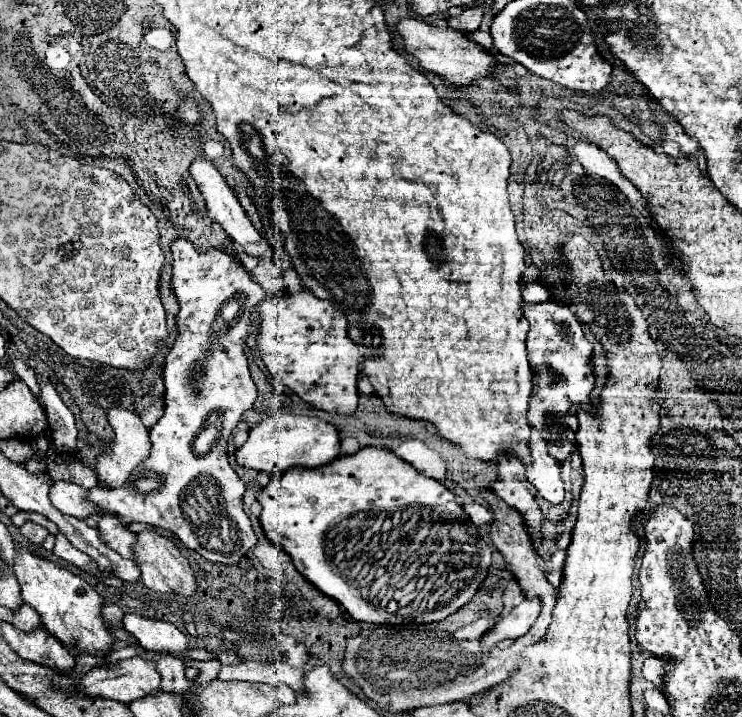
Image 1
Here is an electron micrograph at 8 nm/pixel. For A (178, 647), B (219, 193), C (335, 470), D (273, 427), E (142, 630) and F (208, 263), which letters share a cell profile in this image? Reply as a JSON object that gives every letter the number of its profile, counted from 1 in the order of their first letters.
{"A":1,"B":2,"C":3,"D":4,"E":1,"F":5}

